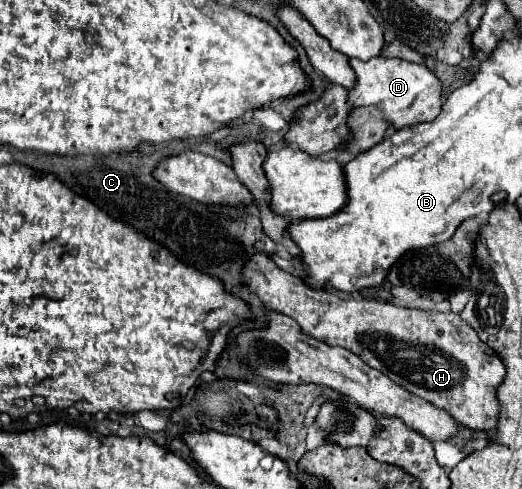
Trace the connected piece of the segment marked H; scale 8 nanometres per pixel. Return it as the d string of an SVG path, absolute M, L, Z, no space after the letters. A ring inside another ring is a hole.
M254 253L240 271L242 283L250 287L250 291L268 307L278 313L284 313L292 317L306 335L324 341L328 345L340 345L344 349L354 351L360 359L364 355L364 361L388 375L394 383L402 385L404 389L412 391L414 395L422 399L430 399L436 407L442 407L450 411L464 427L470 429L482 429L482 431L494 431L498 425L500 407L488 407L488 383L498 387L504 379L504 365L496 355L488 355L488 345L482 343L472 327L460 319L456 313L436 313L426 315L418 309L406 309L396 307L388 301L356 301L356 299L342 299L334 293L316 291L304 285L300 277L294 277L286 271L282 271L266 253Z

